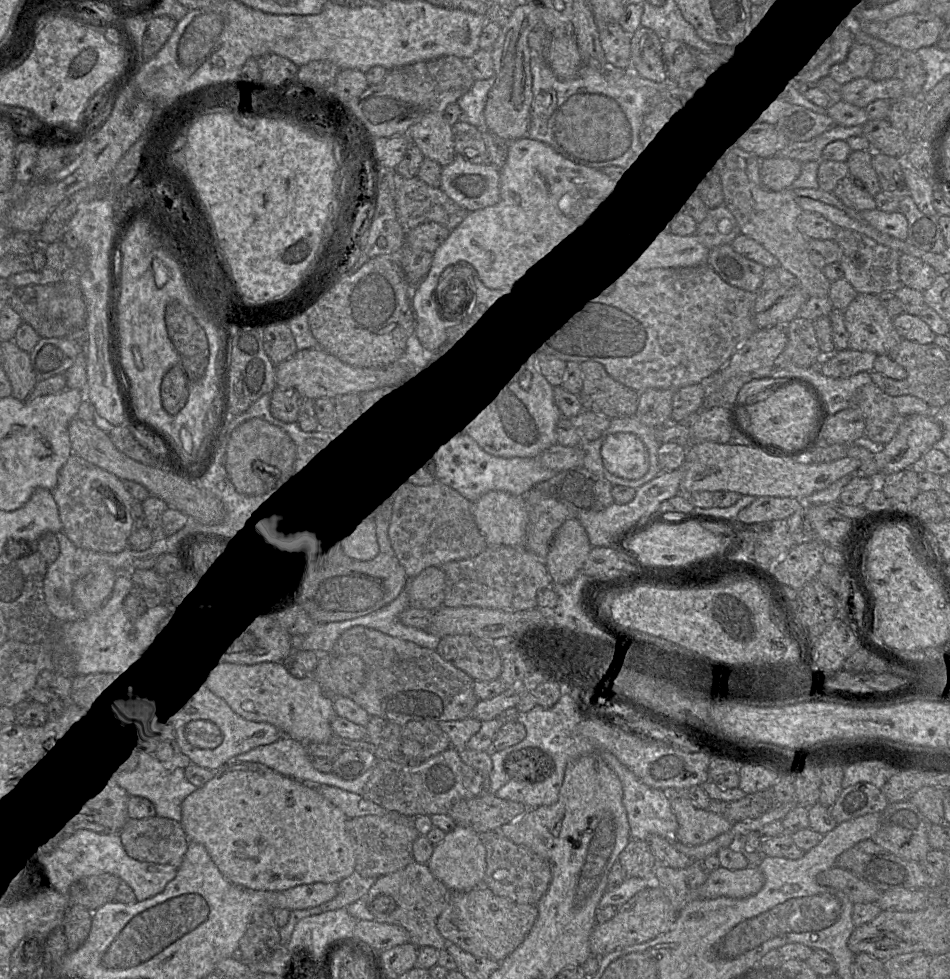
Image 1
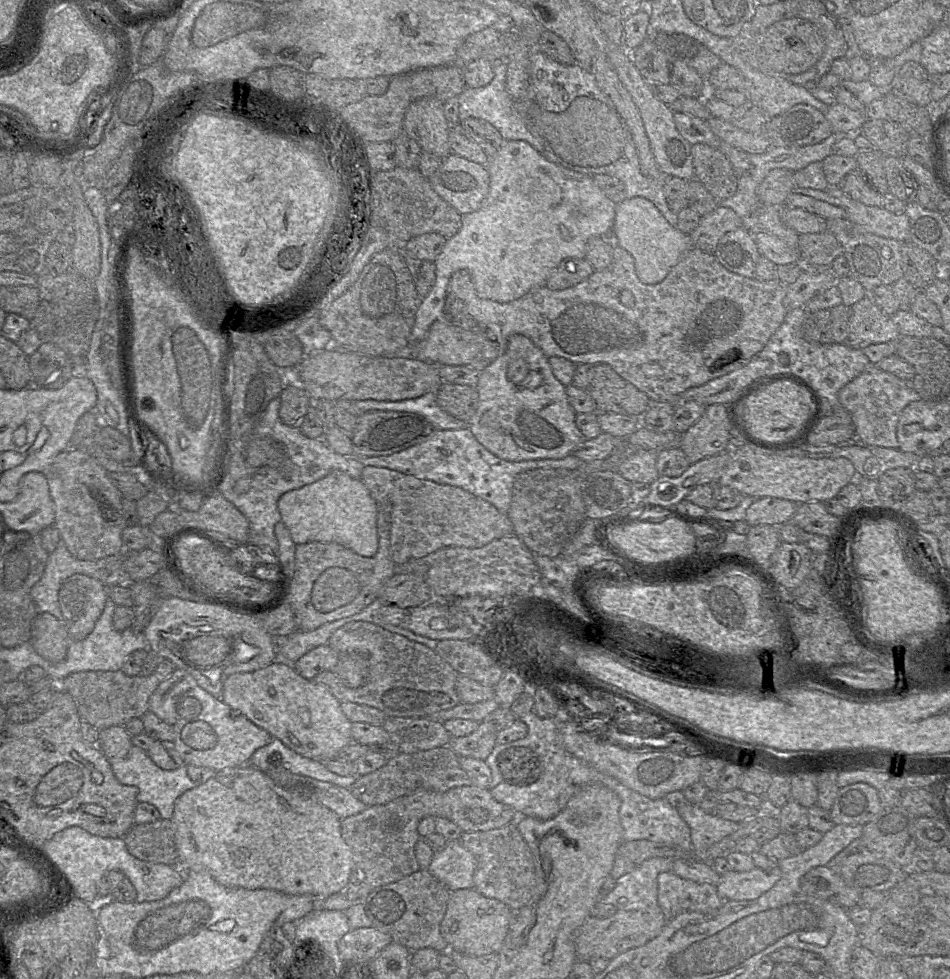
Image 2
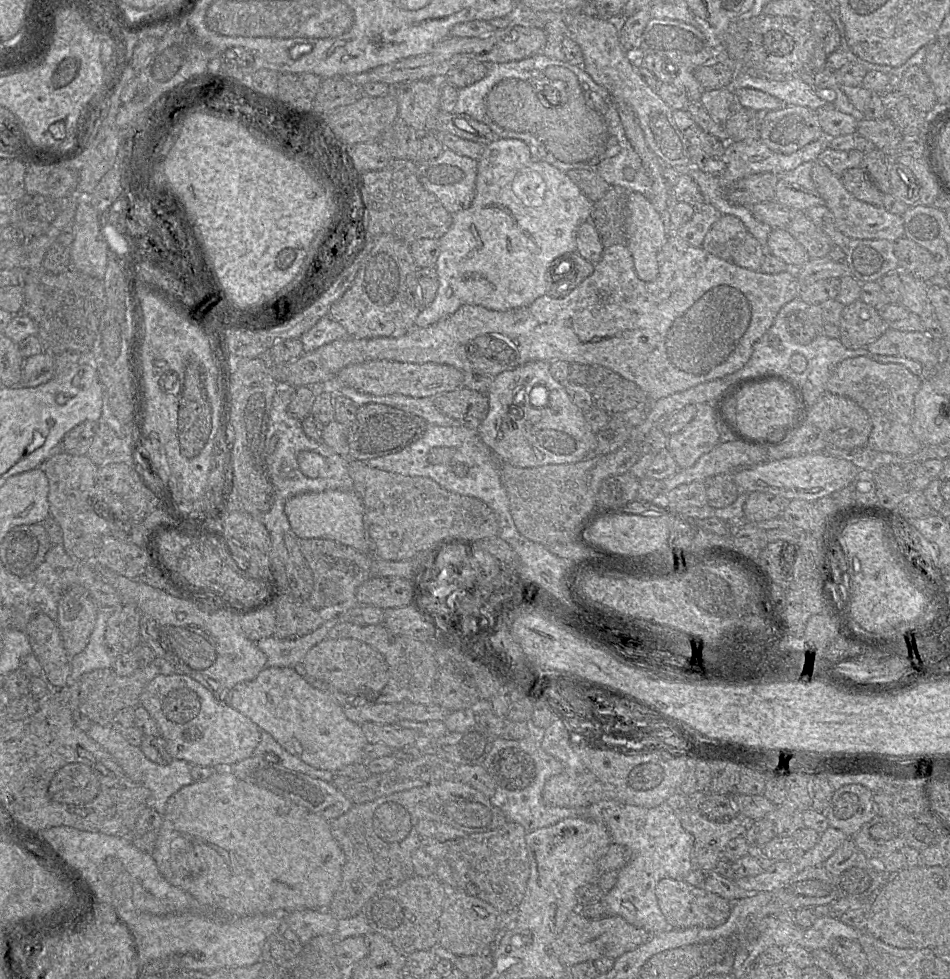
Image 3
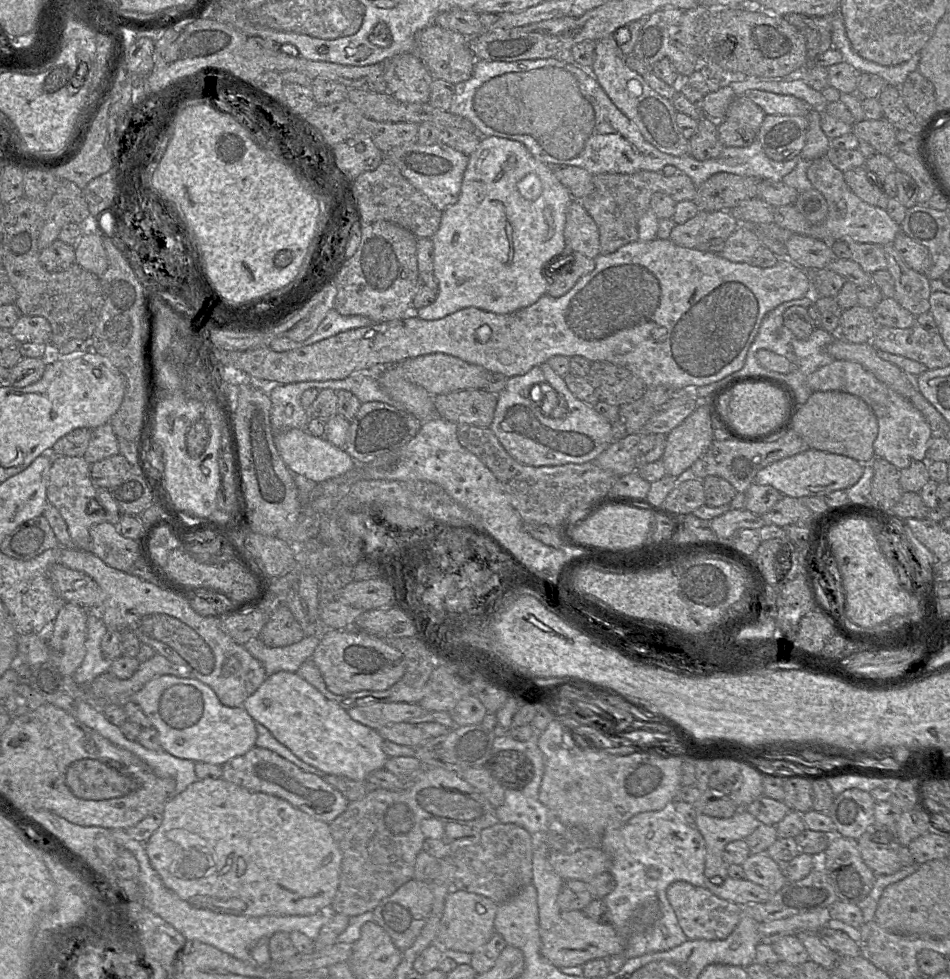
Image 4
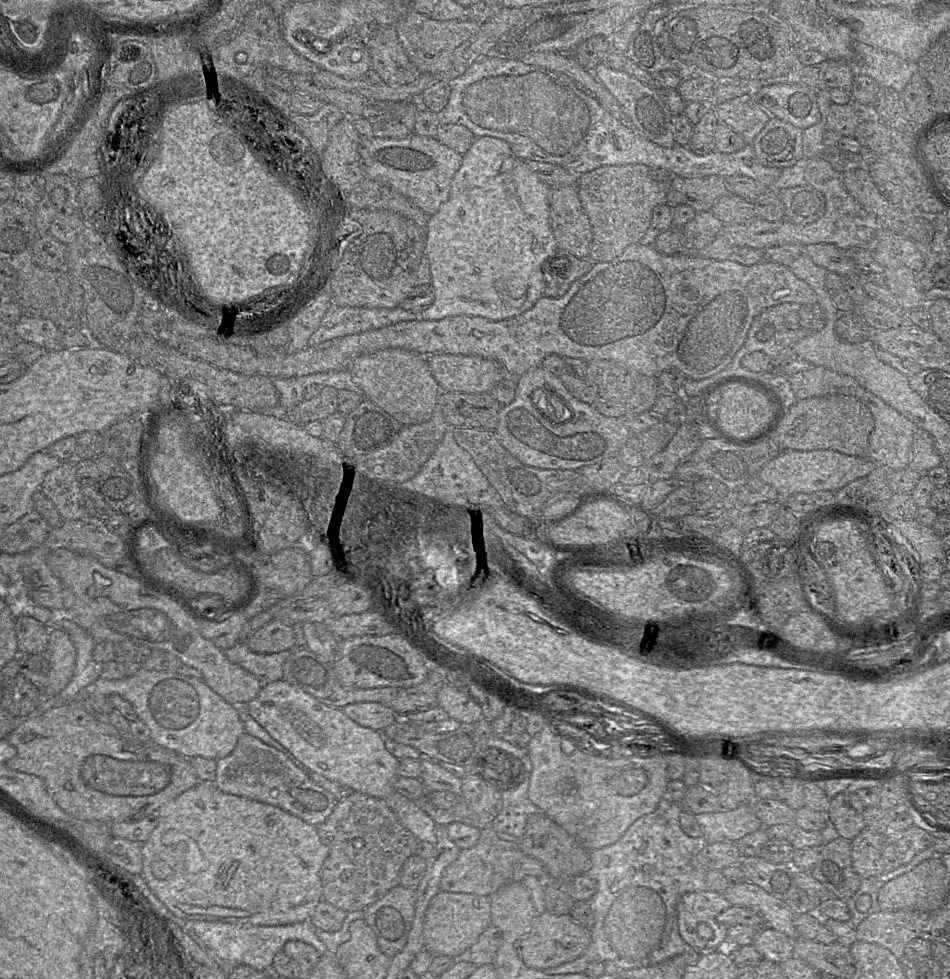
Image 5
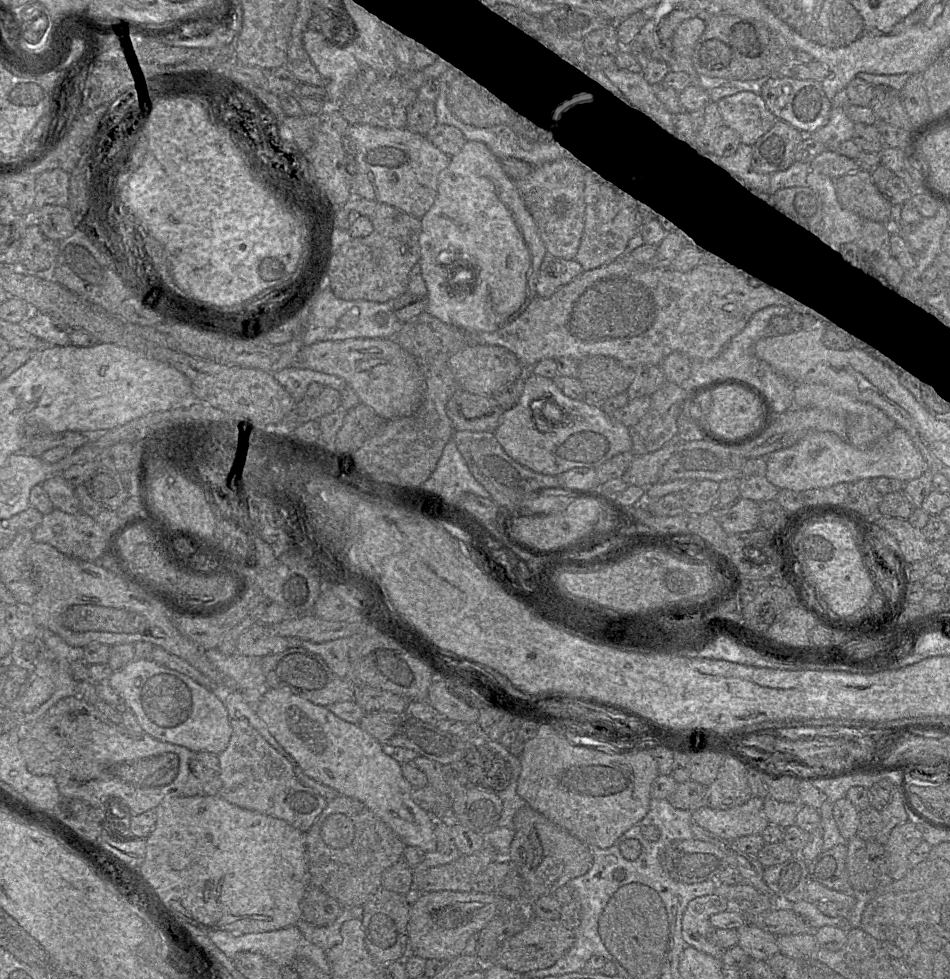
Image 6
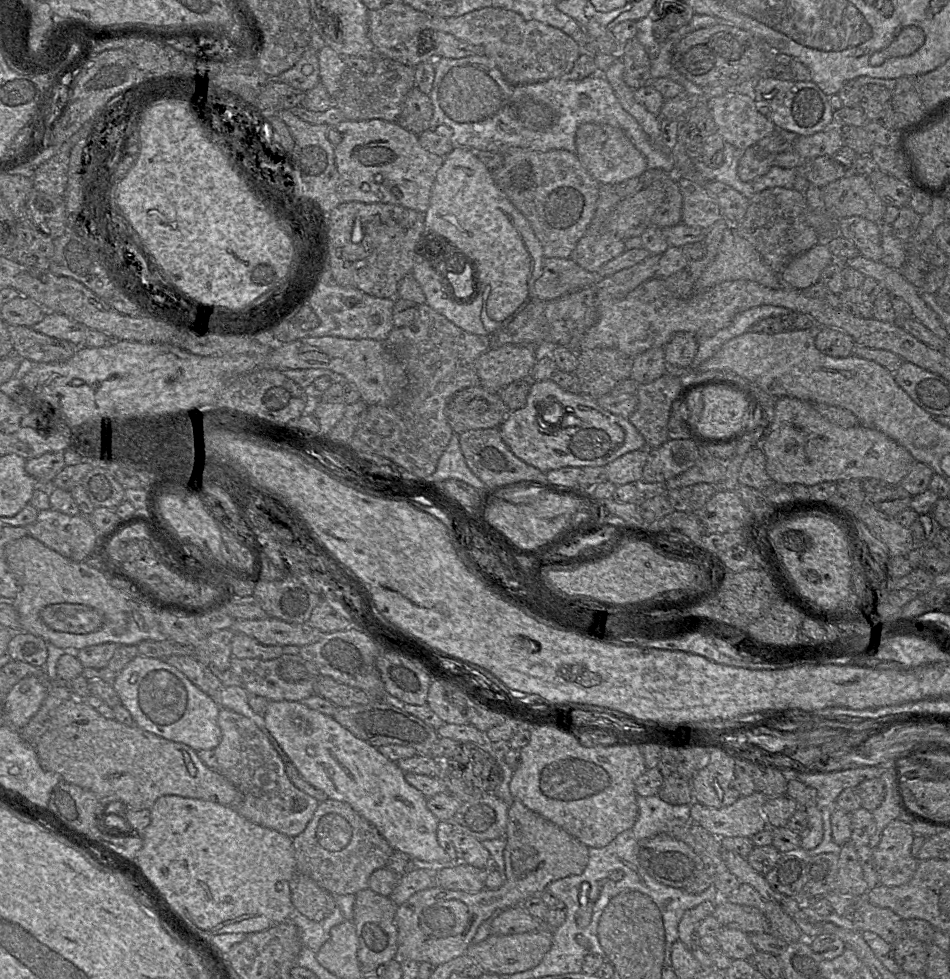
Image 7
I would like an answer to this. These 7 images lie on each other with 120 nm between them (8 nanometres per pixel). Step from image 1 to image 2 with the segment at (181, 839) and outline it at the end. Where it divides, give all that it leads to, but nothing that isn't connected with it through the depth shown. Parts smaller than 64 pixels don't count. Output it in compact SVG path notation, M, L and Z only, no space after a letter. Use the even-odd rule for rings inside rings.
M171 819L135 823L123 838L127 850L137 859L178 867L175 830Z

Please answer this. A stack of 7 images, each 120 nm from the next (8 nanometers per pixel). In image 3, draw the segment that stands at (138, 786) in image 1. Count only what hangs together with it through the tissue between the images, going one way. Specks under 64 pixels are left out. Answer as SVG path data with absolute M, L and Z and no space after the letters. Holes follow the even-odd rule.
M93 723L87 731L89 737L106 750L132 781L143 785L150 791L147 807L156 810L162 816L165 813L169 798L182 787L192 784L195 780L190 774L191 764L184 760L173 759L167 765L160 765L149 760L139 746L131 745L122 732L112 726Z

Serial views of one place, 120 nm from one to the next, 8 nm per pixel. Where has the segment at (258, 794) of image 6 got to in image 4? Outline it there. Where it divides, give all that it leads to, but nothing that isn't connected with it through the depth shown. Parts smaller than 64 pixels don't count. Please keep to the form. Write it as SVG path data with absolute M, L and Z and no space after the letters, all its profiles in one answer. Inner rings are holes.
M257 746L223 764L222 778L253 792L282 798L311 817L328 824L341 815L349 804L347 798L321 777L305 772L271 750Z

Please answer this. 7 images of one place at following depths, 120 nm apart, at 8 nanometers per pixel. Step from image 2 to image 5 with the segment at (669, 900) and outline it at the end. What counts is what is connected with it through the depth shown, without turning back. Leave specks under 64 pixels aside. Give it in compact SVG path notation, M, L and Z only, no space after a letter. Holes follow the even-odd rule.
M706 890L684 894L679 899L676 909L679 934L687 946L701 953L713 952L716 949L727 949L724 948L724 946L726 945L727 930L729 926L717 922L716 917L731 906L731 903L718 892ZM701 923L706 923L712 928L713 937L711 939L704 939L699 936L697 927Z

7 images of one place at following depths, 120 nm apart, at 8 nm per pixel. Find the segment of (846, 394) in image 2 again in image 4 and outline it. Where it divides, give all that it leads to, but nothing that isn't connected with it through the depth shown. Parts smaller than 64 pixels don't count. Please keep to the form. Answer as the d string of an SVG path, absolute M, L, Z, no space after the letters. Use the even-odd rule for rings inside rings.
M833 360L807 377L811 392L841 391L861 398L874 412L878 434L873 444L875 457L883 458L898 469L912 462L926 460L928 443L933 436L925 417L905 398L879 381L860 364L847 360Z

